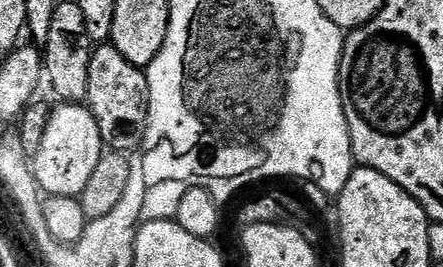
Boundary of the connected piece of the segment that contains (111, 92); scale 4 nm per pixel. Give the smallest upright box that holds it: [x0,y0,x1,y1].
[85,45,150,153]

